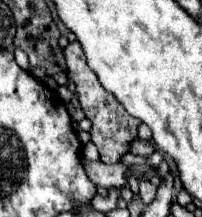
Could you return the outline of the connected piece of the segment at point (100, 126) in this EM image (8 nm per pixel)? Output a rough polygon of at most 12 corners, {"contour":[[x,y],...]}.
{"contour":[[78,42],[64,50],[76,98],[92,122],[90,140],[116,164],[140,120],[108,94]]}

